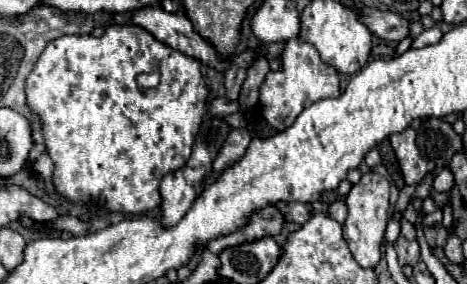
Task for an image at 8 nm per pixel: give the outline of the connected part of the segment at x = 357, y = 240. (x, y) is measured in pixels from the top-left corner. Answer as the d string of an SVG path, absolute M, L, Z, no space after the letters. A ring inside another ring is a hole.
M366 172L358 184L352 186L350 194L346 196L348 218L342 226L344 240L354 256L354 260L362 268L374 268L380 262L380 246L384 242L386 224L390 218L390 184L376 172Z

